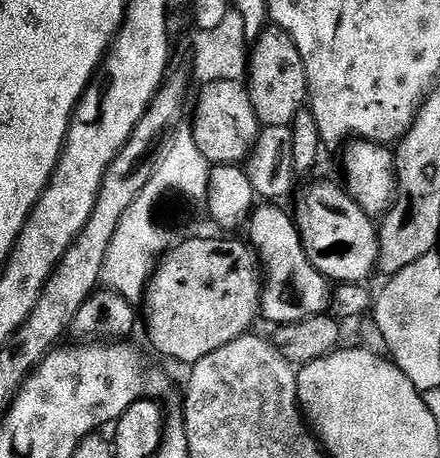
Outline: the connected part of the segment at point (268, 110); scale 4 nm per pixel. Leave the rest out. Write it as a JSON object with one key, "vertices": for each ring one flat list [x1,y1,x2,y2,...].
{"vertices":[[269,24,255,38,248,58,246,88,261,126,291,126,305,108,308,99,306,67,302,55,298,55,298,47,294,47,294,39,290,39,282,27]]}

